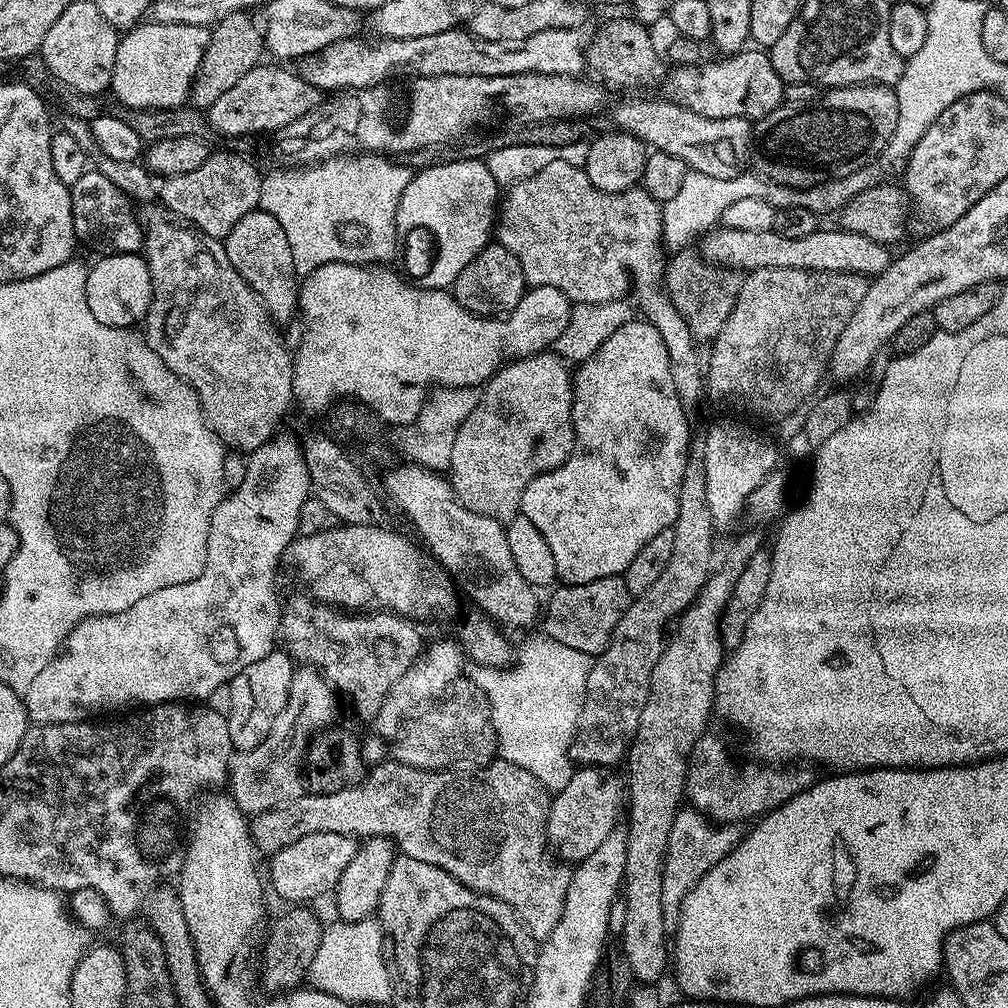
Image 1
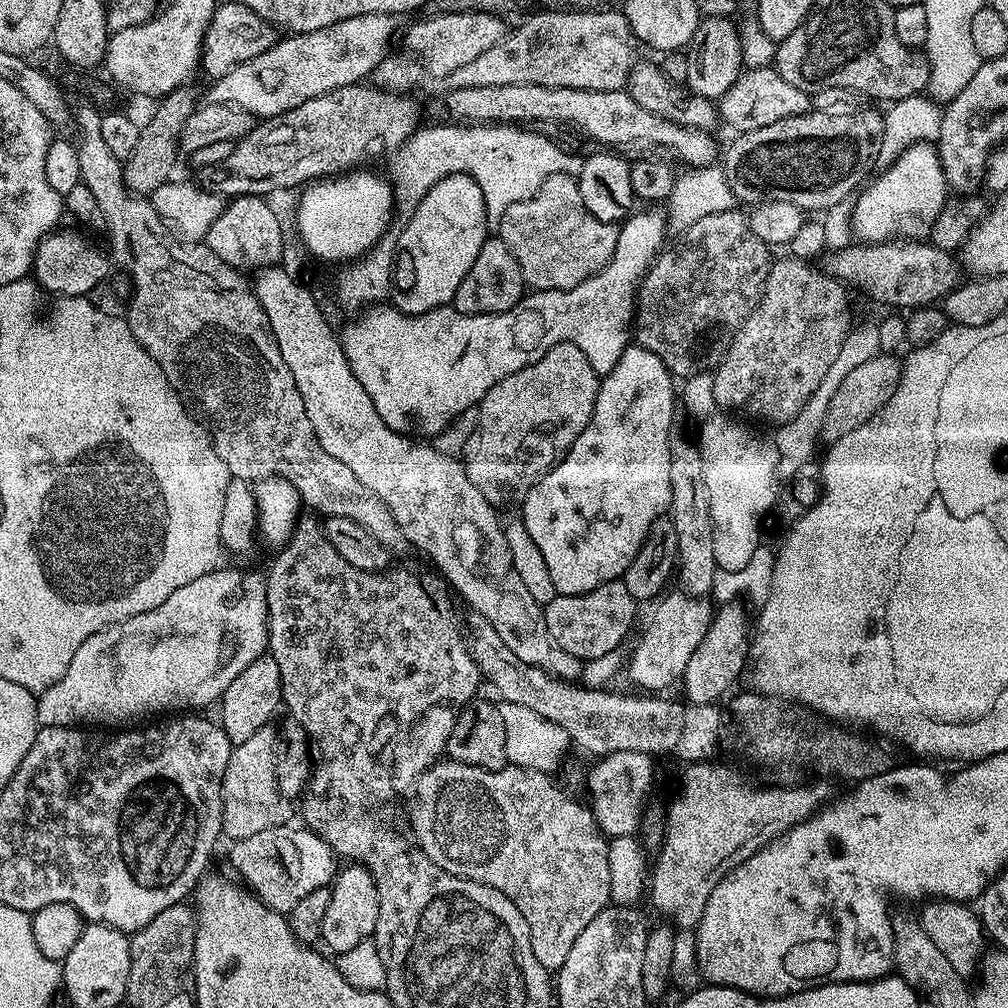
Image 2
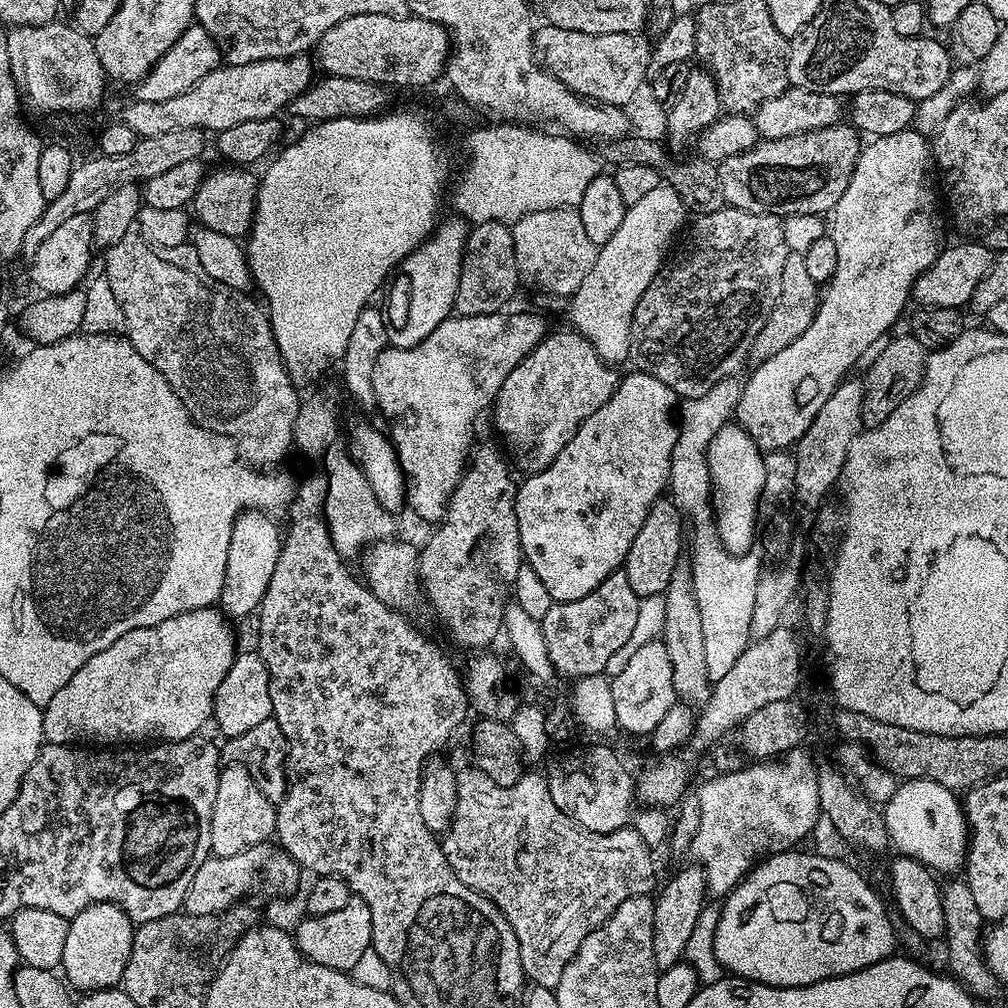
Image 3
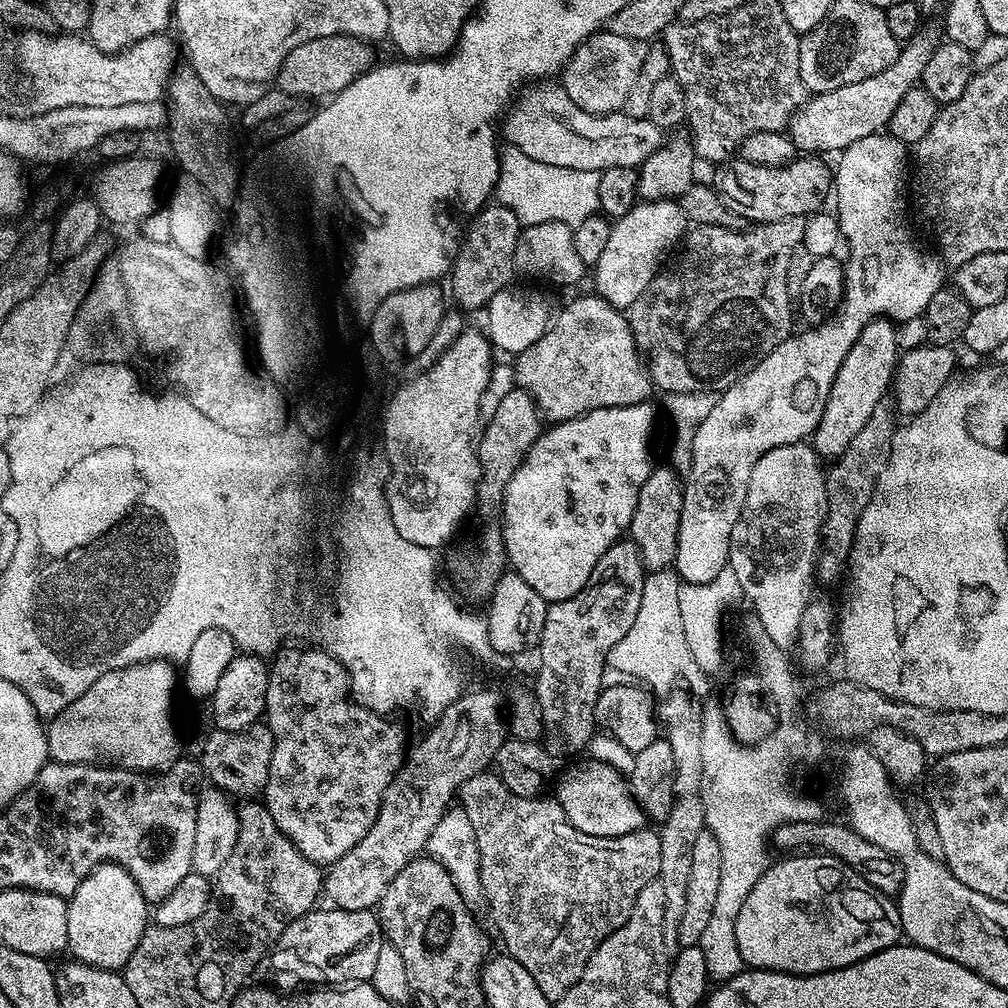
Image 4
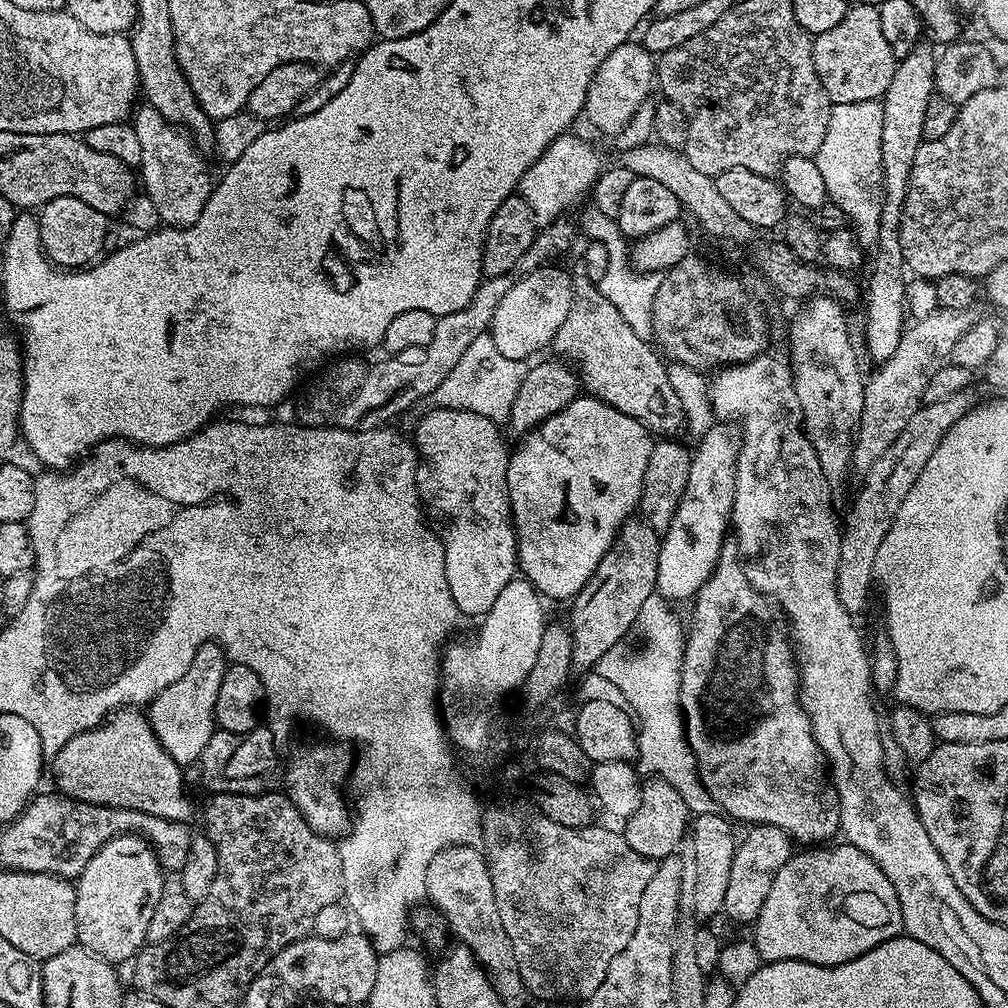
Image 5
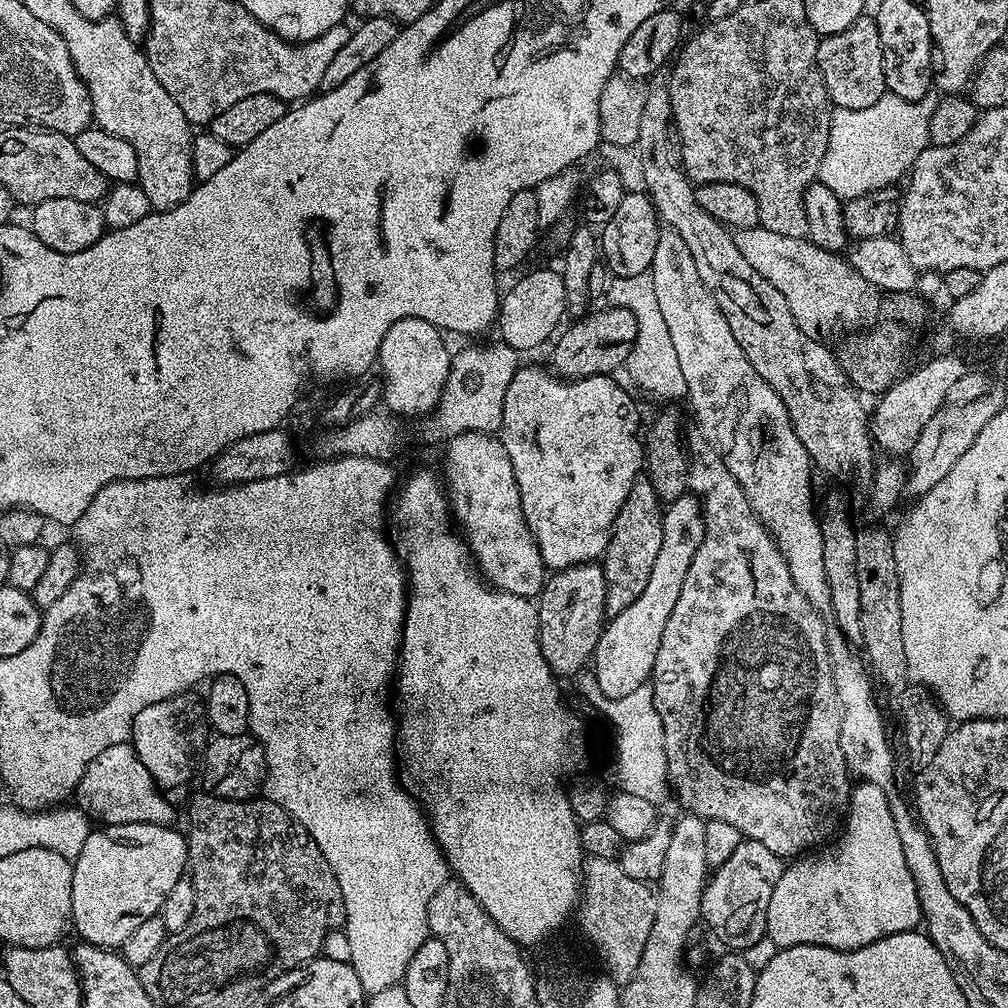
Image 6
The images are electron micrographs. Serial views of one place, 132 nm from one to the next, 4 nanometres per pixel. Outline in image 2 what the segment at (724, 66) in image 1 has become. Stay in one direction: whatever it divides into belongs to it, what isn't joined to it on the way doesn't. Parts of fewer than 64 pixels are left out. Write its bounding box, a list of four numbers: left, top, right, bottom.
[718,66,809,133]

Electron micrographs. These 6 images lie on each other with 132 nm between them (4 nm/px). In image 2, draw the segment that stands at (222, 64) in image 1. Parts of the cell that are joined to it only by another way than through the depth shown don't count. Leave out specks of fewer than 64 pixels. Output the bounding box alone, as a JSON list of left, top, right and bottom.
[124,86,198,197]

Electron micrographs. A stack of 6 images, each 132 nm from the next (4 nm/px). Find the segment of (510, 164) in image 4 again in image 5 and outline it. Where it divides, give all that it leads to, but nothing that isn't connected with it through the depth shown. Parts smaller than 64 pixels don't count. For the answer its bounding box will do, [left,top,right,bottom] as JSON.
[518,134,662,338]

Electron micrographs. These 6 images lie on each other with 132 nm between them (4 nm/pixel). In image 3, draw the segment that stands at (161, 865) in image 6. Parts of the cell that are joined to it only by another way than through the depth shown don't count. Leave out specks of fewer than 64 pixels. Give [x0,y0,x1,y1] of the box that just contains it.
[61,904,134,993]

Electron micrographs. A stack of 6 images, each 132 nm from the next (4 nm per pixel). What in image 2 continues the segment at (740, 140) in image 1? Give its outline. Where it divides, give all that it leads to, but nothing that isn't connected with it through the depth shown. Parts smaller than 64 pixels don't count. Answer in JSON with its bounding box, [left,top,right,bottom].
[444,86,717,168]

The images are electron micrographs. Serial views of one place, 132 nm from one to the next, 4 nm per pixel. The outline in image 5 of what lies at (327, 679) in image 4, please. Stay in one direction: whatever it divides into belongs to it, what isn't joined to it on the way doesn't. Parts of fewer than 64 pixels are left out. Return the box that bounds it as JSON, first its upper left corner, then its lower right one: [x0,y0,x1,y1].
[282,743,354,838]

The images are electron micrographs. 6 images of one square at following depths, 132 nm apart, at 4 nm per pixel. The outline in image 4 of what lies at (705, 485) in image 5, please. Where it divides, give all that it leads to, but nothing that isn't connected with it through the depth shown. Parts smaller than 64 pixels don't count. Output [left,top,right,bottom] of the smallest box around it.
[676,134,945,583]

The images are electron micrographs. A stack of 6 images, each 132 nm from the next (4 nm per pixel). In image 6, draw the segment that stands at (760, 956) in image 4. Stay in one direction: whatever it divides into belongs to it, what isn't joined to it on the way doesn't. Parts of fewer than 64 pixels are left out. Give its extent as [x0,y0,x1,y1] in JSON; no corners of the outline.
[766,782,921,952]

